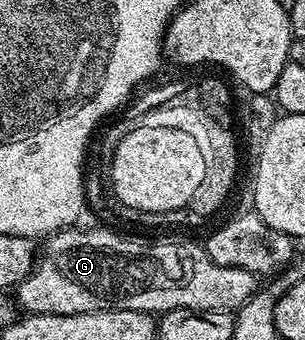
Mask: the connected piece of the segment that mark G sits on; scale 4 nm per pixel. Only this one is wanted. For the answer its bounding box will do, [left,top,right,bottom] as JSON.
[17,227,257,315]

